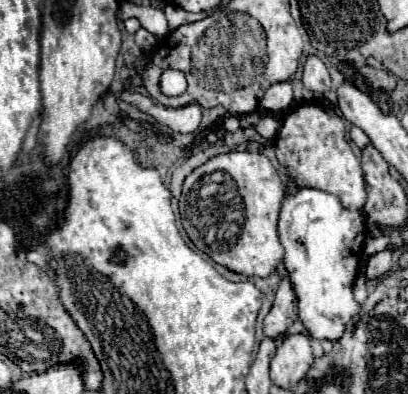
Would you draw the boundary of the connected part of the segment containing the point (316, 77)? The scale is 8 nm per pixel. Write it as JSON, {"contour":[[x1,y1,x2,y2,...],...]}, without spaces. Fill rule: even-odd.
{"contour":[[307,57,303,67,303,85,313,93,325,93,331,89,329,73,319,57]]}

